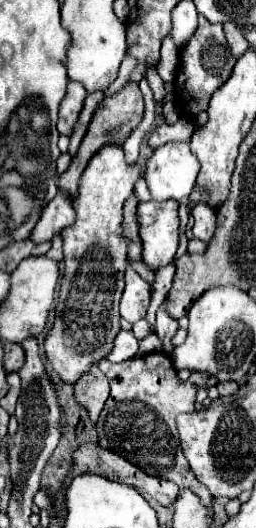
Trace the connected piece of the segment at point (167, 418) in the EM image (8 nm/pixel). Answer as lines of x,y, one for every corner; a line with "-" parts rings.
151,352
135,360
125,360
121,364
101,360
99,368
111,384
111,396
105,402
105,408
97,422
99,444
107,450
117,452
125,460
141,468
145,474
171,480
179,484
181,490
193,490
199,496
201,504
209,506
213,500
211,492
189,472
189,464
183,458
175,428
175,416
195,410
195,392
209,384
211,378
195,372
187,382
181,382
171,360
161,352

